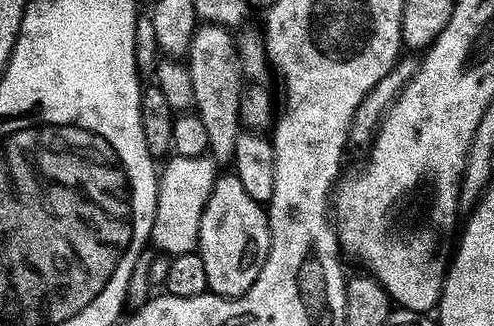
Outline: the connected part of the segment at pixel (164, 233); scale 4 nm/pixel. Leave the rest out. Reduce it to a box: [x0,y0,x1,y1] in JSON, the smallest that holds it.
[149,154,220,254]

